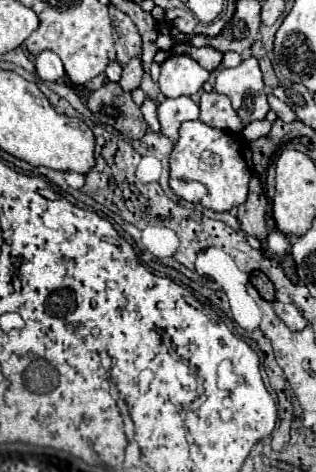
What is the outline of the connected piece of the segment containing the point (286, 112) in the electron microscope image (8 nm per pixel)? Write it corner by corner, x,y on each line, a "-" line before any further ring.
268,93
266,97
268,97
268,105
270,105
270,109
278,115
278,119
282,119
282,121
287,123
299,120
294,111
287,105
284,105
278,97
275,97
272,93

